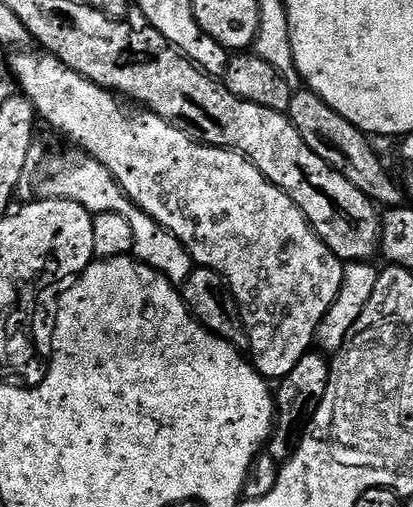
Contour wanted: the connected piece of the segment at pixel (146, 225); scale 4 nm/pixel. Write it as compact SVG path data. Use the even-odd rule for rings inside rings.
M40 146L33 147L26 175L20 180L18 196L21 201L28 202L33 197L42 200L69 200L78 202L87 212L113 212L122 214L126 222L130 222L130 230L134 230L134 246L132 252L135 259L148 264L158 274L177 286L183 286L194 267L192 255L154 218L146 215L141 208L128 199L128 195L116 185L112 175L98 163L84 154L76 156L44 156Z

